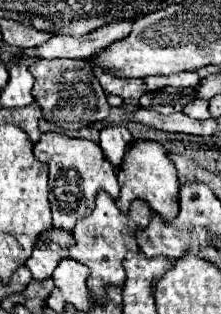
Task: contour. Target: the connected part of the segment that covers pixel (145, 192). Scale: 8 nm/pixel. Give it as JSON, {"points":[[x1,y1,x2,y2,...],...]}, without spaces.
{"points":[[139,138,129,144,123,164,119,168,119,186,121,186,121,198,117,204,123,212,129,210,129,206,135,198,145,200,149,204,149,208,159,212,165,220,173,220,179,212,179,182,177,182,177,174,175,174,175,164,171,162,163,144,159,144,155,140]]}

